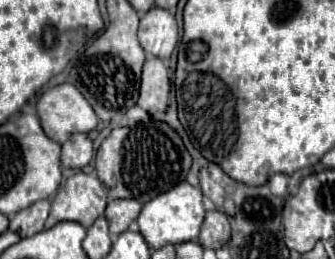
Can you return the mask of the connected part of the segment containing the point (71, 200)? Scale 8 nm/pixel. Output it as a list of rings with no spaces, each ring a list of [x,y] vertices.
[[[75,173],[65,181],[63,189],[57,191],[45,229],[59,221],[77,221],[87,229],[97,217],[103,215],[105,205],[107,193],[101,181],[93,173]]]

